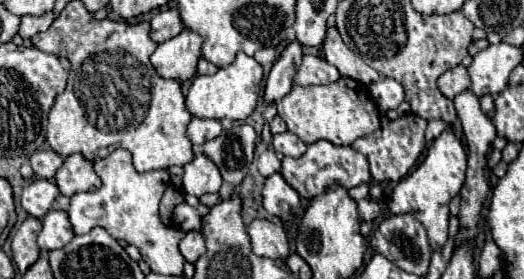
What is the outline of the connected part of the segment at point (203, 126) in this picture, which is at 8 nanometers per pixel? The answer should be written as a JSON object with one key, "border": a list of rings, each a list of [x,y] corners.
{"border":[[[192,118],[188,124],[188,138],[194,144],[194,152],[200,152],[202,144],[206,140],[212,140],[222,134],[222,126],[218,120],[202,120],[202,118]]]}

